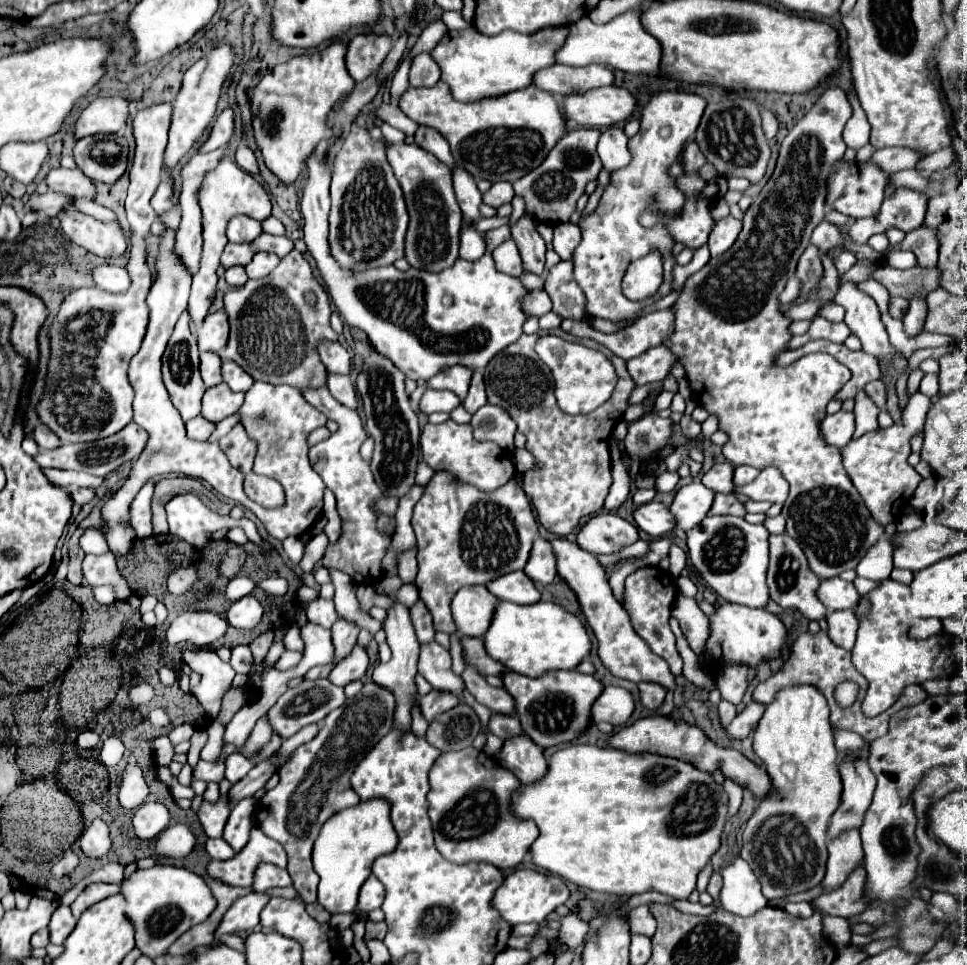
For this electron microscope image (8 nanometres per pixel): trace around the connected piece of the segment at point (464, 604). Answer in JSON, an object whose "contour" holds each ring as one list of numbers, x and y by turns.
{"contour":[[484,585,462,587,452,599,452,615,462,635,482,637,494,617,500,599]]}

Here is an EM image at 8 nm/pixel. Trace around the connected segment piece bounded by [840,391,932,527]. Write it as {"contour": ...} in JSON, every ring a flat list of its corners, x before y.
{"contour":[[918,391,910,397,906,408,902,411,900,423,894,423,888,429,876,429,864,433,862,437,852,439,840,449,846,475,854,483,856,491,862,495,872,519,882,527,900,519,902,511,908,507,912,493,922,481,916,469,908,465,908,455,912,453,910,439,923,430,930,407,932,401]]}

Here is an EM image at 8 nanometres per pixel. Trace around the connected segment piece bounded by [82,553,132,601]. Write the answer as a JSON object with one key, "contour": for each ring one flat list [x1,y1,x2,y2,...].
{"contour":[[112,553,106,555,86,555,82,561,84,579,90,587,98,585,112,585,115,587,116,600,127,601,132,591,123,577,120,577,115,556]]}

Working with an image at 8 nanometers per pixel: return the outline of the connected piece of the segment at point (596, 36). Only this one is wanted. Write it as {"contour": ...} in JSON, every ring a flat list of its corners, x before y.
{"contour":[[648,1,628,9,622,15,616,15,612,21,604,25,592,23,588,17,570,25,570,39,566,39,566,47,558,51,558,63,584,67,584,65,604,65,612,69,620,69,626,73,642,73,642,75,660,75,660,59,662,45,656,37,652,37,642,25,642,13,646,11]]}

